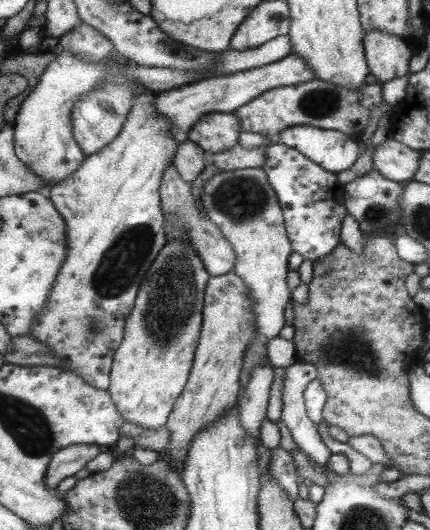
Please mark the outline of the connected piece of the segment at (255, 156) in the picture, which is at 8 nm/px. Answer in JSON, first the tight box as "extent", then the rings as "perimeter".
{"extent":[205,142,267,172],"perimeter":[[[239,142],[221,153],[207,153],[205,158],[220,172],[242,169],[264,169],[267,159],[266,145],[257,149],[245,149]]]}

